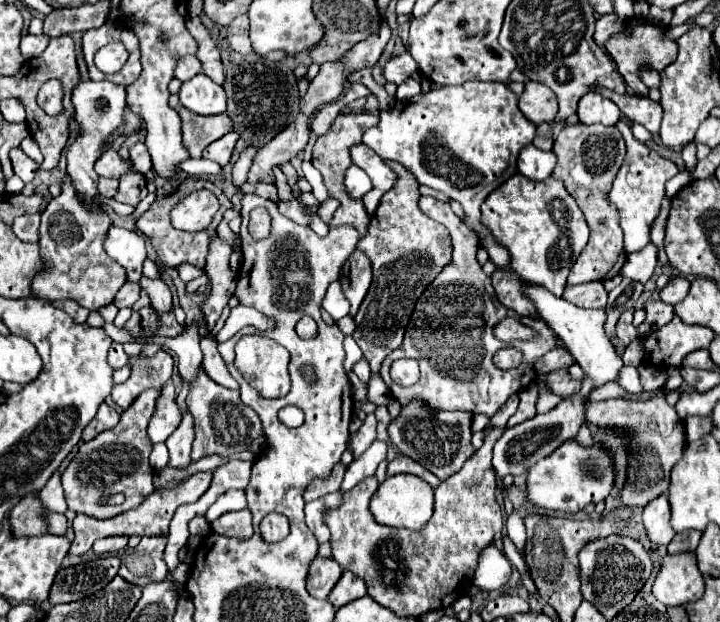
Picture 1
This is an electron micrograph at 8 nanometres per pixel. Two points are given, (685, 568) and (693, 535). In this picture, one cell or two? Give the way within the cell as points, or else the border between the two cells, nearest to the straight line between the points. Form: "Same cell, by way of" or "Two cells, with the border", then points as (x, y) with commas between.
Two cells, with the border (665, 552), (670, 555), (694, 552)

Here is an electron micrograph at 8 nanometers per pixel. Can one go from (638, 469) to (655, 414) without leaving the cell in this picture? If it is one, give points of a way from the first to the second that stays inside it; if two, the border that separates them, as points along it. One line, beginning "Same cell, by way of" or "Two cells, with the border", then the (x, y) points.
Same cell, by way of (642, 443)

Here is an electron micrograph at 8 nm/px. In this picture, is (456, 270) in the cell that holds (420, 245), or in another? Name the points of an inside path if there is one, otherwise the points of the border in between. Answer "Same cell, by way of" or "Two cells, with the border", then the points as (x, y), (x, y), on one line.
Two cells, with the border (422, 295), (423, 291), (435, 280), (435, 277), (441, 273), (443, 267), (451, 262), (452, 243), (449, 230), (442, 223), (427, 217), (418, 206)

